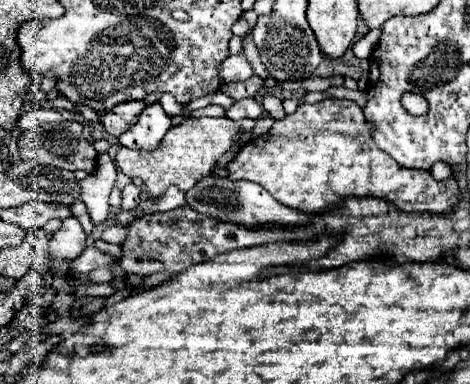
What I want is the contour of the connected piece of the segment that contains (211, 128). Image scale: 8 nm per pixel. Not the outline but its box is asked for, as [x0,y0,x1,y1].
[117,118,255,200]

